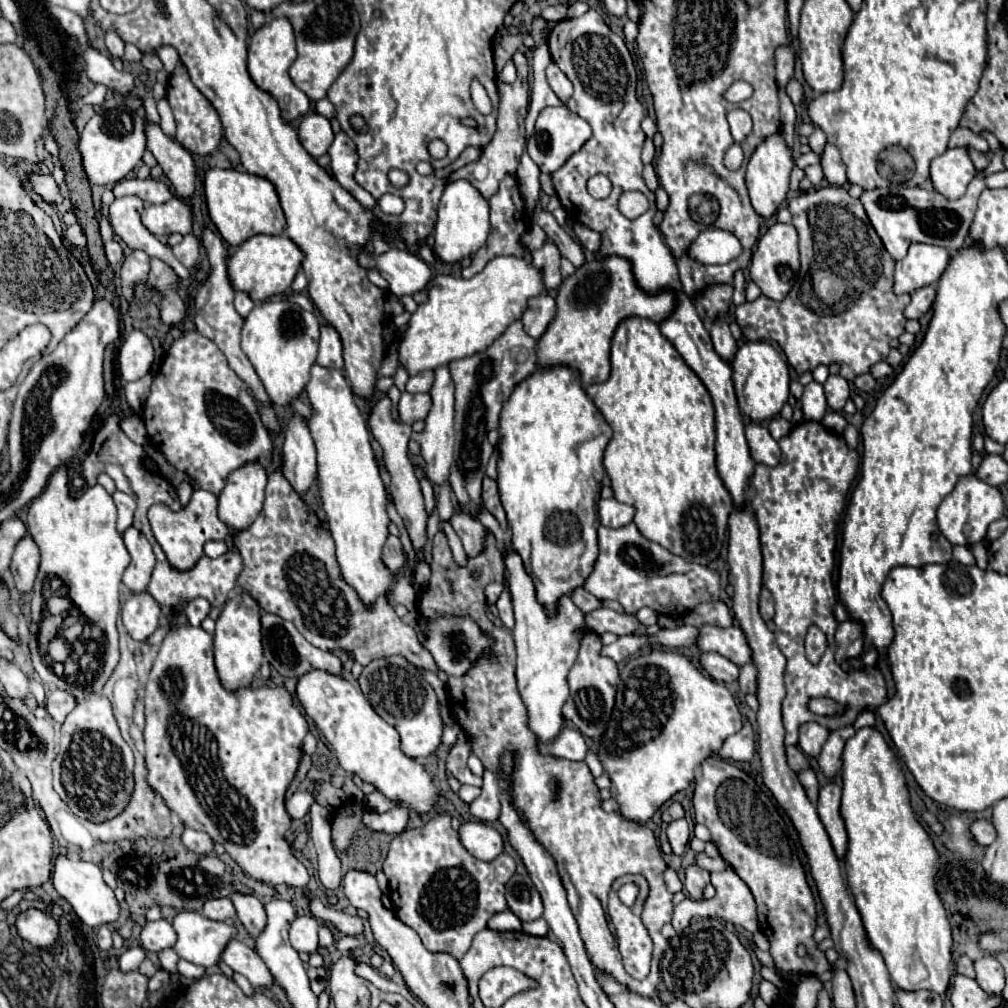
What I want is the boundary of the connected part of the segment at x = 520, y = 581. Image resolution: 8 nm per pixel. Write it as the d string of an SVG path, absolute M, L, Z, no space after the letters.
M511 542L505 544L505 580L515 610L515 628L511 630L511 634L517 648L517 688L527 706L529 728L537 734L541 742L553 742L561 732L561 706L569 696L567 672L571 670L571 664L577 660L577 630L585 630L585 620L583 612L571 602L569 596L561 596L557 600L555 614L547 614L545 606L537 600L533 578L525 572L521 556L511 548Z

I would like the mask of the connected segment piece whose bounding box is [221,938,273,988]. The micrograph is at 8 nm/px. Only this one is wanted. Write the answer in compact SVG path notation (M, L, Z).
M235 938L227 942L221 954L221 960L235 972L243 974L253 984L253 988L269 986L273 982L273 976L271 972L267 972L267 966L263 964L263 960L259 960L259 954Z

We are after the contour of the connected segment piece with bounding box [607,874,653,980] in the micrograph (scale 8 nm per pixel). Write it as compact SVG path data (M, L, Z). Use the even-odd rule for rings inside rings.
M627 874L627 876L621 876L619 880L613 882L611 892L609 892L609 906L607 906L609 918L611 918L613 926L615 926L615 934L617 934L617 942L619 942L619 952L623 956L623 966L625 966L627 974L631 974L635 980L643 980L649 974L649 962L651 962L651 950L653 950L651 938L649 938L647 930L641 924L641 910L643 910L643 902L645 902L647 894L649 894L647 880L643 876L639 876L639 874ZM625 882L637 882L639 888L641 888L641 892L637 896L637 902L631 908L619 904L619 898L617 898L617 888L621 884L625 884Z

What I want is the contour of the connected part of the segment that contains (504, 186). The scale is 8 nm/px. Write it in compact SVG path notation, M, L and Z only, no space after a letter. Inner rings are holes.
M507 174L501 184L499 190L489 198L489 208L491 208L491 232L487 238L487 244L483 248L479 248L473 258L471 258L471 266L463 268L463 278L471 278L477 272L483 270L483 266L487 264L487 260L495 258L495 256L525 256L525 248L519 244L519 236L527 230L525 228L525 204L521 200L519 188L517 188L517 180L513 174Z

